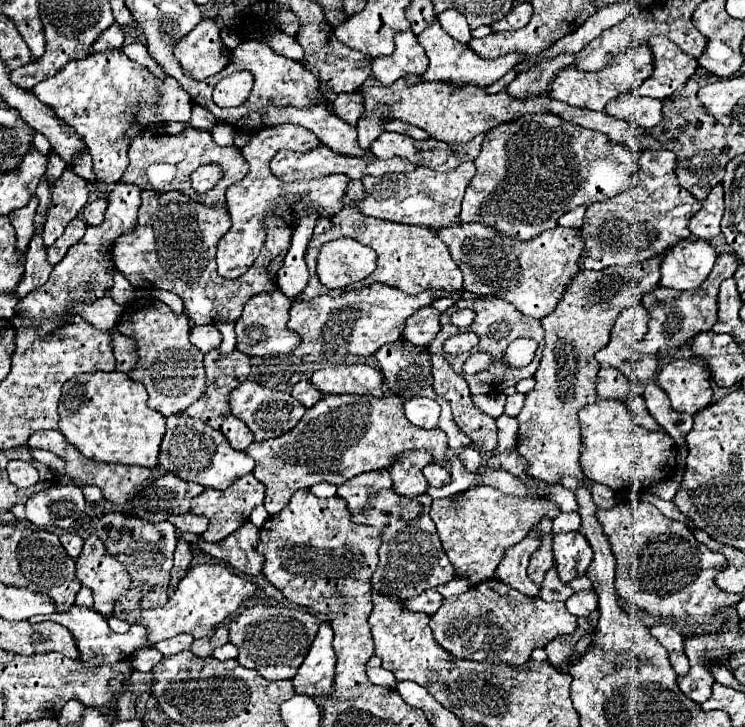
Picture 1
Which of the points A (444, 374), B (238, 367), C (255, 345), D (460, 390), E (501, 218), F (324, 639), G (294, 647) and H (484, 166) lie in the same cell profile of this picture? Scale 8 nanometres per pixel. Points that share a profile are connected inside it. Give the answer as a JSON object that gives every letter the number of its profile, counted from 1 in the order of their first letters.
{"A":1,"B":2,"C":3,"D":1,"E":4,"F":5,"G":6,"H":4}

